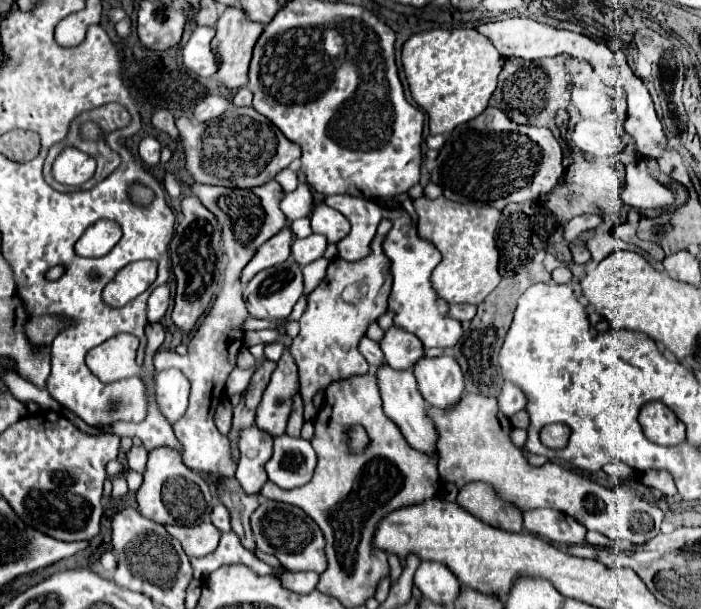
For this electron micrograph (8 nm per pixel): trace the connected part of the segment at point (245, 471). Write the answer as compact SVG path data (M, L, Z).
M253 424L239 432L237 448L241 458L235 478L245 488L245 492L259 494L261 486L267 482L265 464L273 452L273 436L269 436L267 432Z

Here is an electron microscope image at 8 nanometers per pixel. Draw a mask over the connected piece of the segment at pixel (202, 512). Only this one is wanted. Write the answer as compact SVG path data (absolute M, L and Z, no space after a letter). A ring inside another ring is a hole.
M157 448L149 452L149 462L143 472L143 484L137 490L137 504L139 512L145 518L179 526L195 526L203 522L213 508L209 484L205 484L205 480L201 480L197 472L187 468L181 456L171 448Z

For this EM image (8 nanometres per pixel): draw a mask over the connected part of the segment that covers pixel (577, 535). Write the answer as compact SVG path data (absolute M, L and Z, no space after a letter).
M527 510L523 512L523 526L555 544L585 544L585 526L555 510Z

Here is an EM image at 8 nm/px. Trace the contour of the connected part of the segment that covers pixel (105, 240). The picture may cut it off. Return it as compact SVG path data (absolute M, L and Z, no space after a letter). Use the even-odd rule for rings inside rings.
M99 220L77 240L75 252L79 256L89 256L89 258L105 256L115 246L115 238L121 238L119 224L109 220Z

